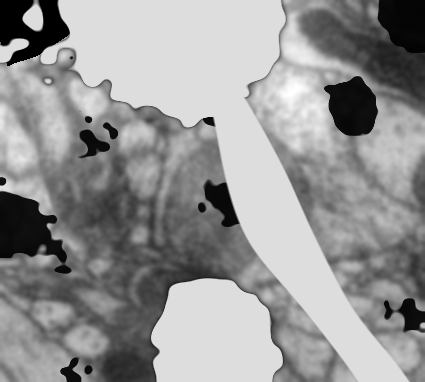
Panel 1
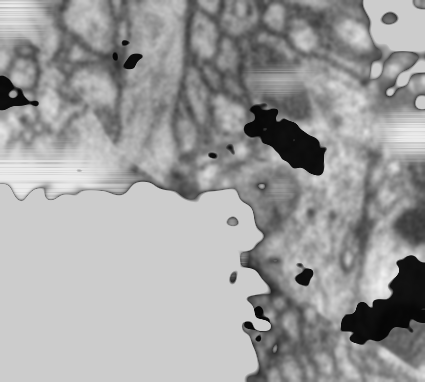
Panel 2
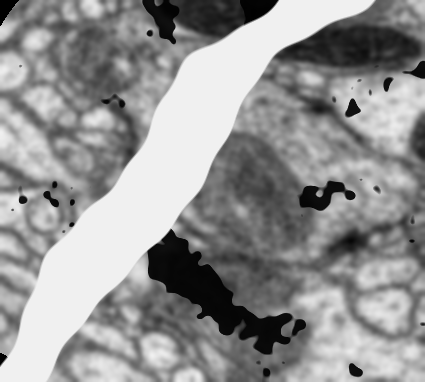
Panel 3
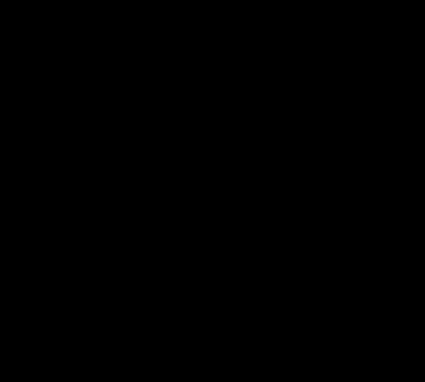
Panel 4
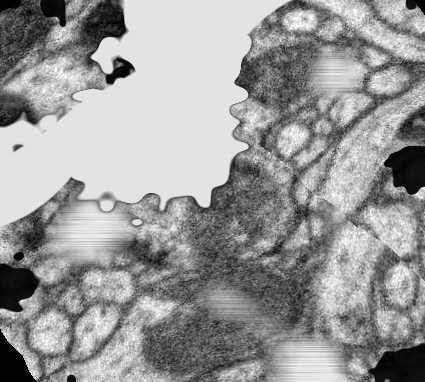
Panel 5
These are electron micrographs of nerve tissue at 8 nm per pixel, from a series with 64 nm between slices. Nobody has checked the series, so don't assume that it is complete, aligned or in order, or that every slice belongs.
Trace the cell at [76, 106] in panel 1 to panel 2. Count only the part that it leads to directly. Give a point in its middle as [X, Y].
[203, 32]

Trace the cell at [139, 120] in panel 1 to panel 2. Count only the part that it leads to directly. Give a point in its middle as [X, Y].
[229, 114]

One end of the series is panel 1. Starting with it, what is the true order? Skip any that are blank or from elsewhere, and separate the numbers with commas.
1, 3, 5, 2

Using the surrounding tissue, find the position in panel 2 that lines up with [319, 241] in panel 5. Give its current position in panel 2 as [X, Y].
[178, 168]

